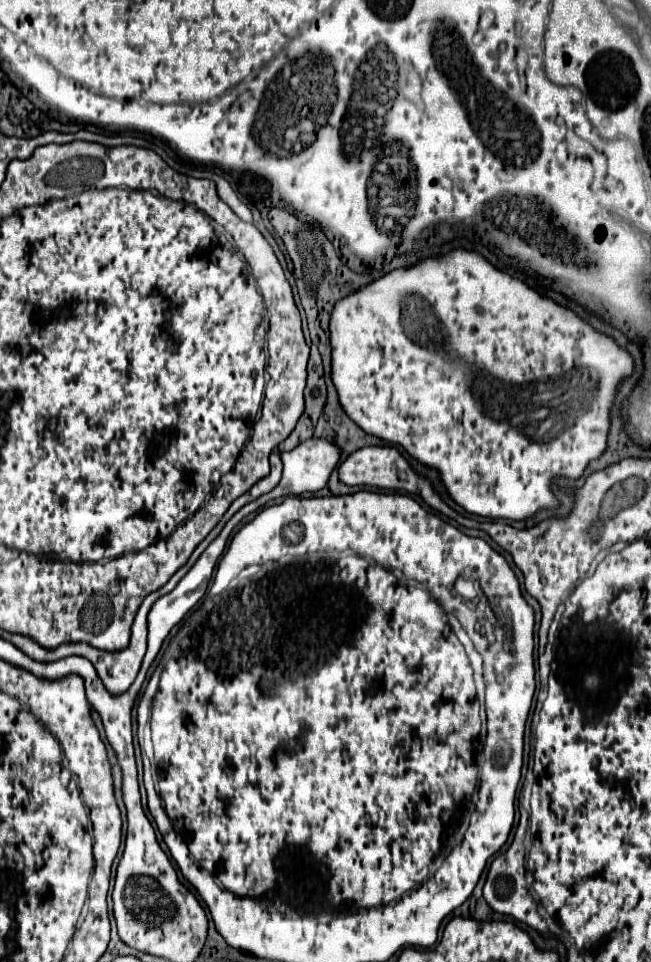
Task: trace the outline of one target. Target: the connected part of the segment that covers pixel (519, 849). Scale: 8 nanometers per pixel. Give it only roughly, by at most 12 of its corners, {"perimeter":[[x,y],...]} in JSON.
{"perimeter":[[523,829],[491,863],[483,897],[547,937],[525,891]]}

